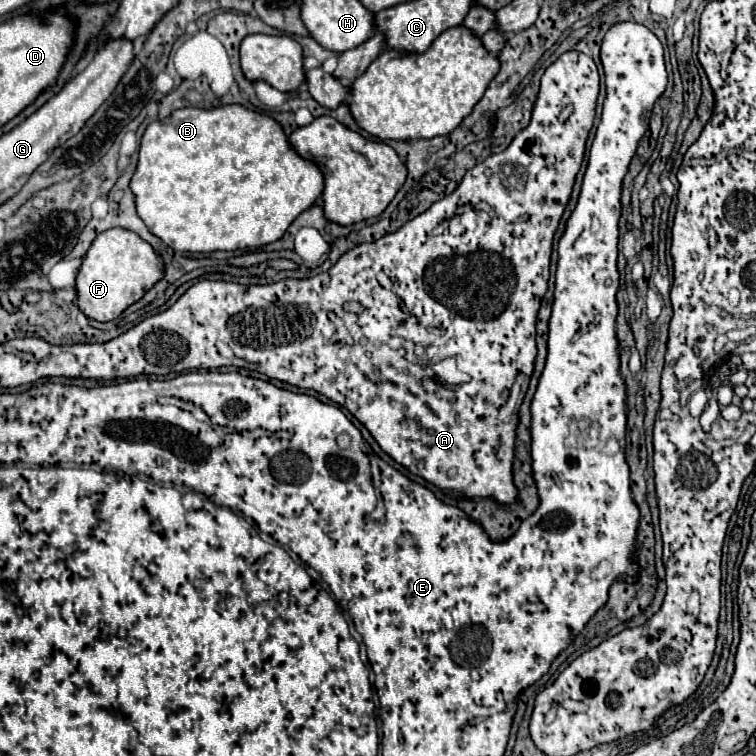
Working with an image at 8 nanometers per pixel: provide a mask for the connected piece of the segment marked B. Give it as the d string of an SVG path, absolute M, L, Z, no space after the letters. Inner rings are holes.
M241 105L209 111L187 107L147 125L129 189L135 195L137 215L167 247L189 253L211 253L263 247L281 239L297 215L319 199L323 175L319 175L315 163L307 163L291 151L281 125L269 115L249 111Z

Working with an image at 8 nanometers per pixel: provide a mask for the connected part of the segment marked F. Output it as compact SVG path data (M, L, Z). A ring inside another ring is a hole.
M107 229L91 243L87 253L83 255L81 267L75 277L79 311L95 321L113 321L117 319L129 305L139 301L145 291L149 291L161 277L163 269L157 265L159 255L155 255L149 243L143 243L139 235L123 229Z

